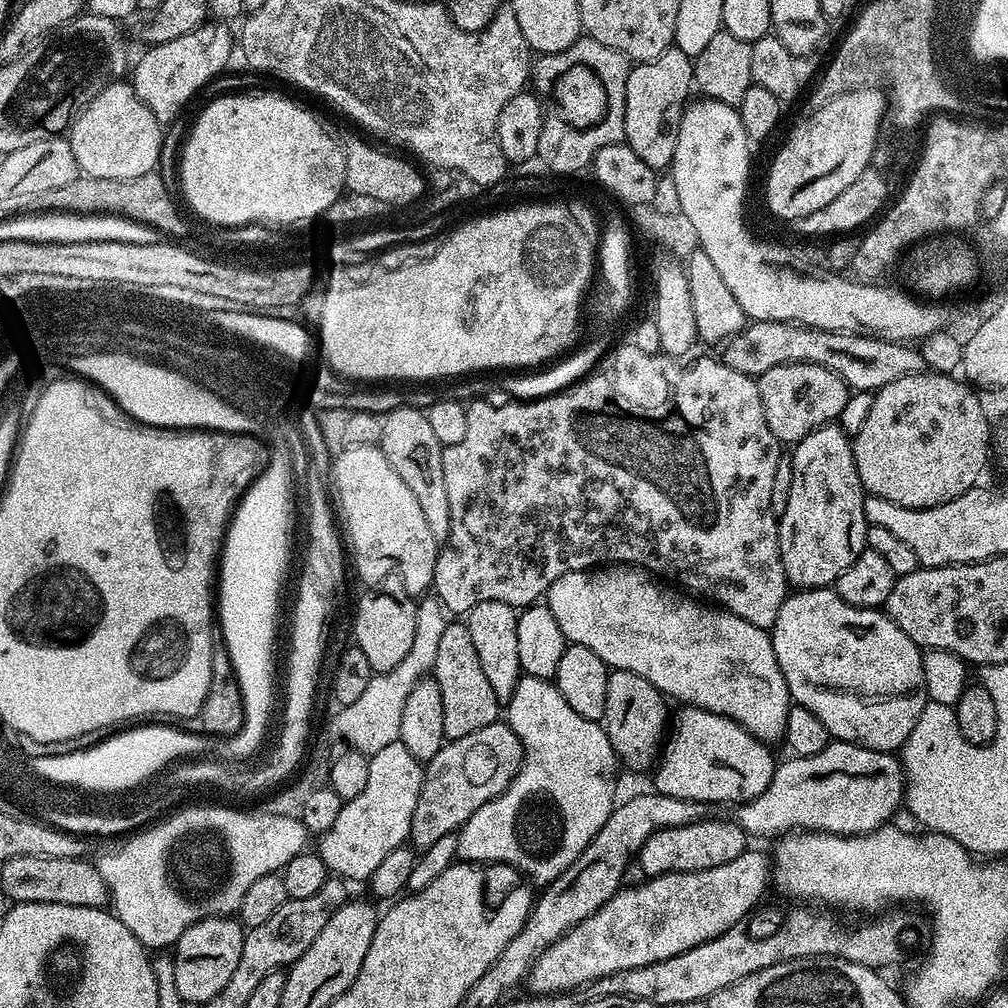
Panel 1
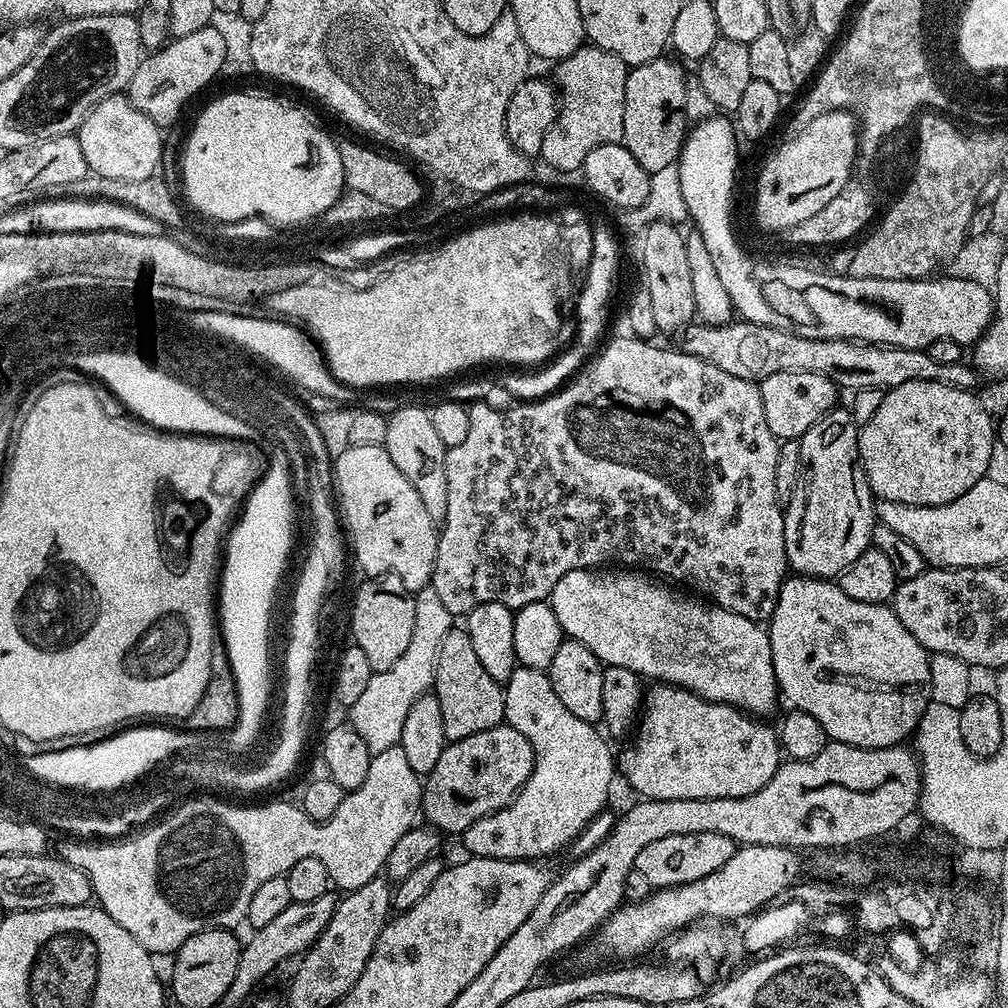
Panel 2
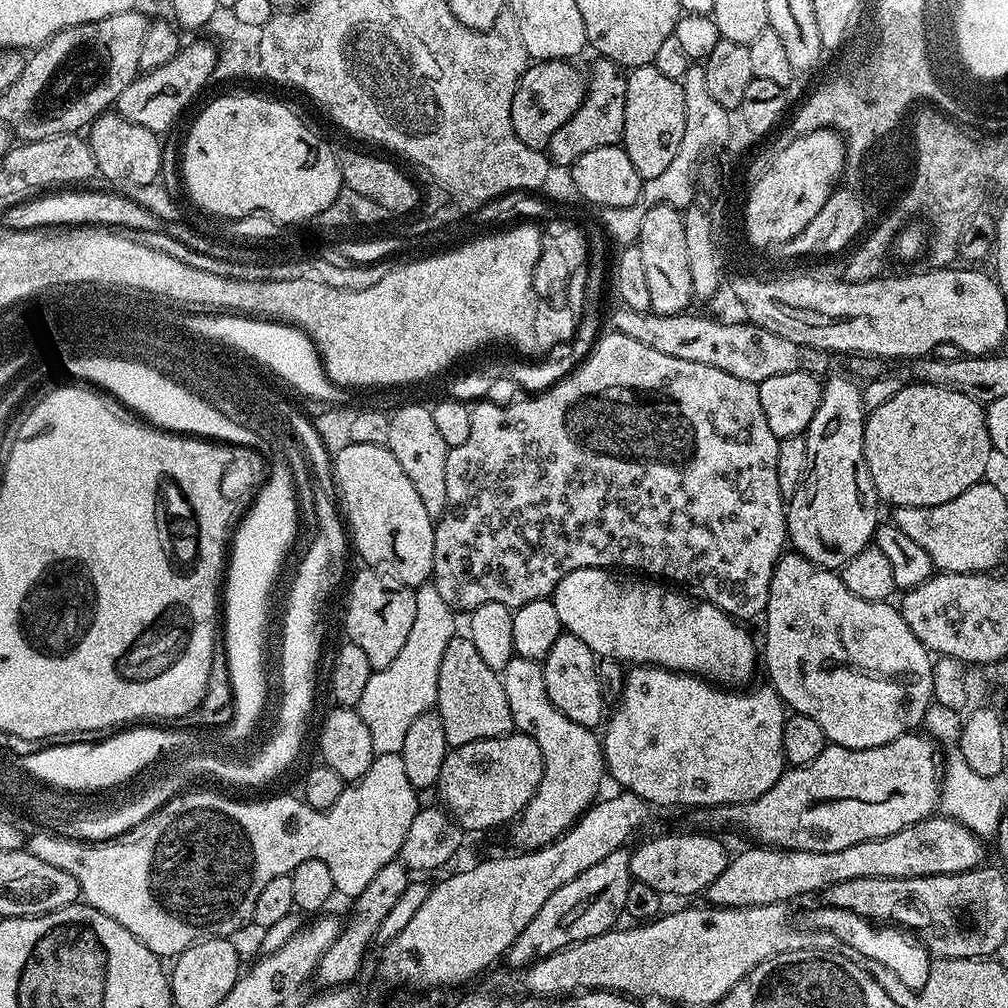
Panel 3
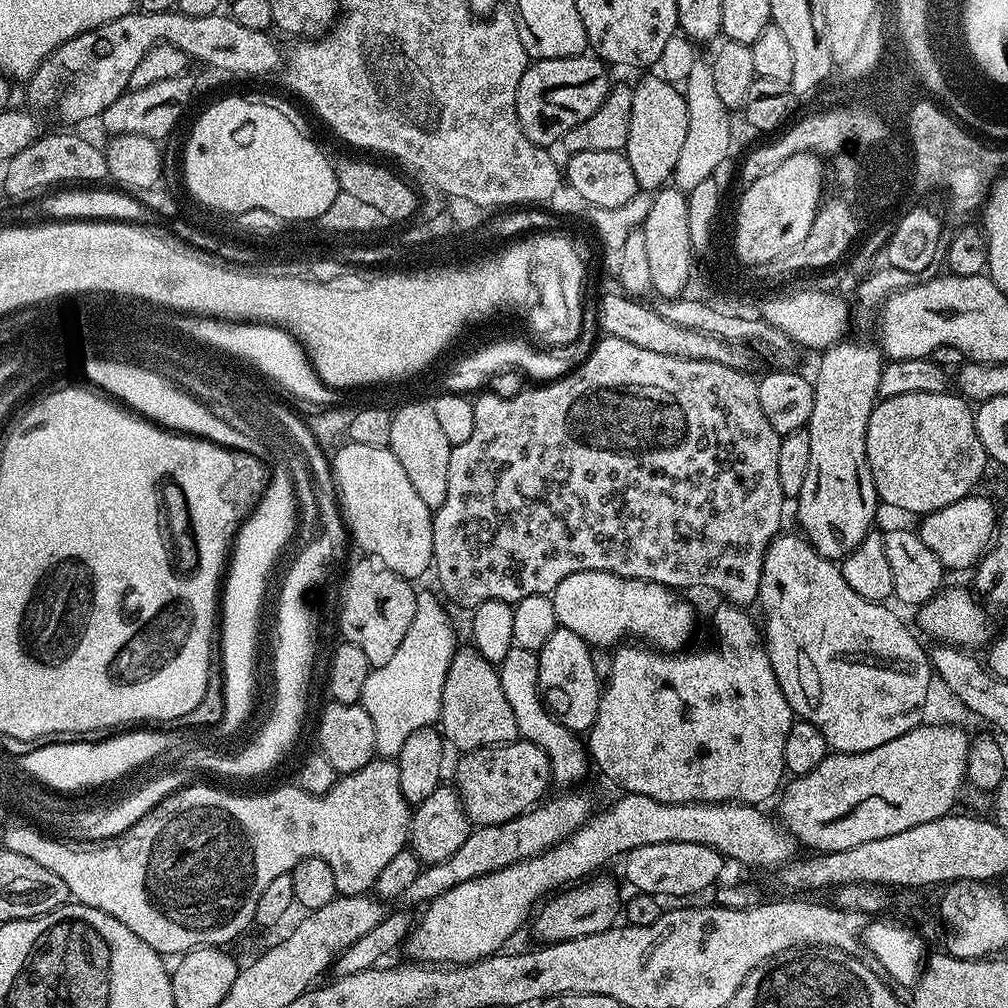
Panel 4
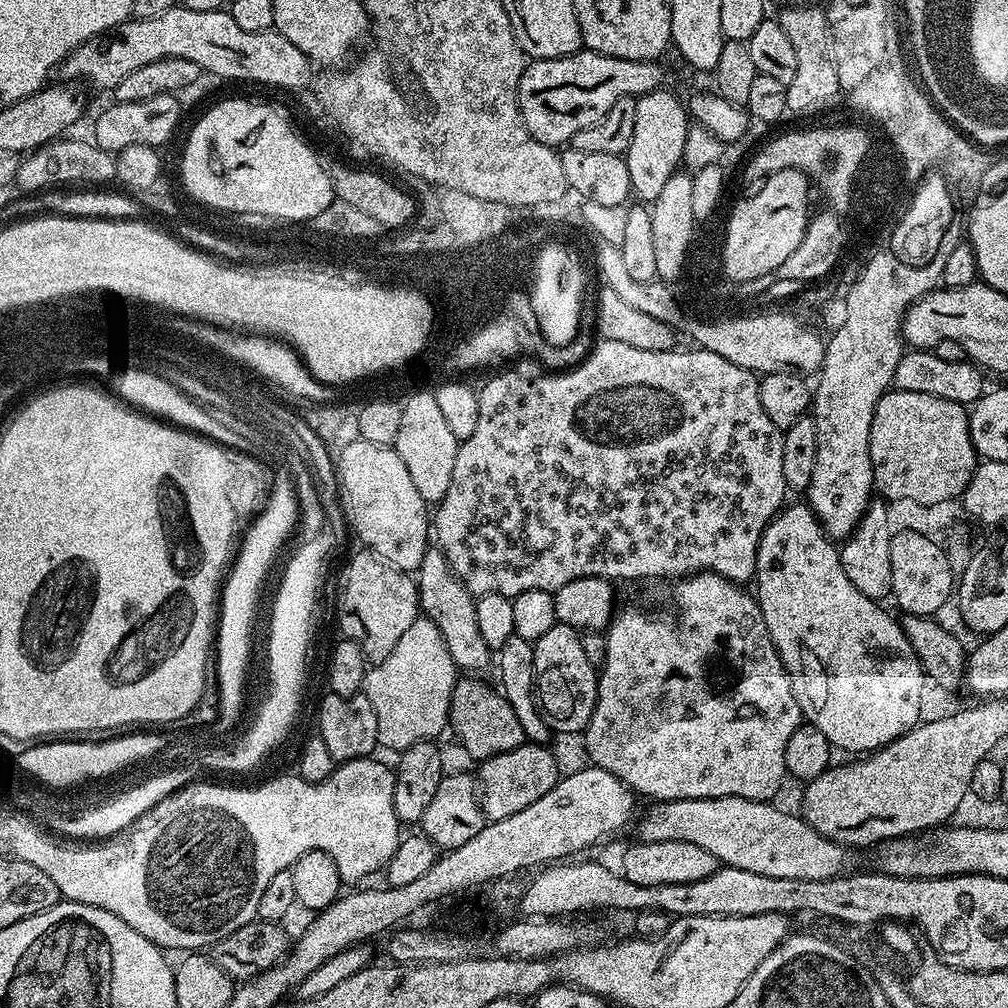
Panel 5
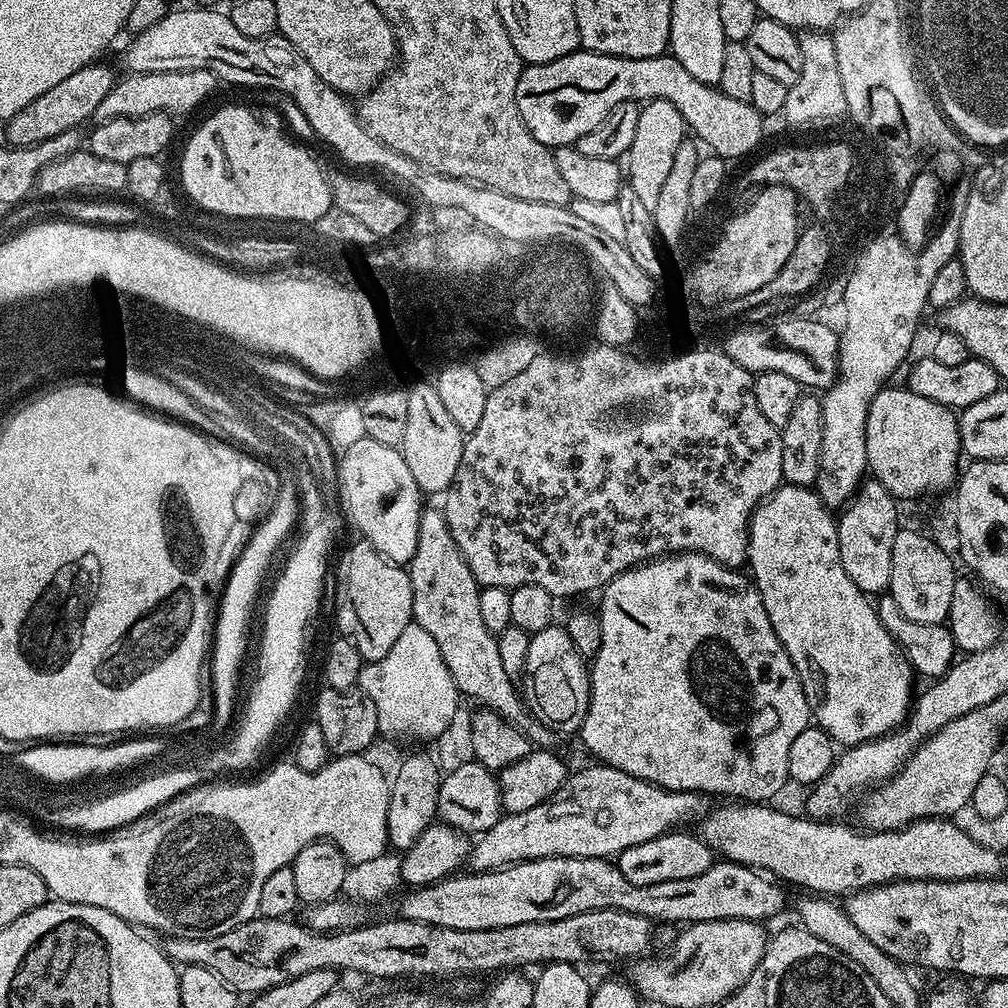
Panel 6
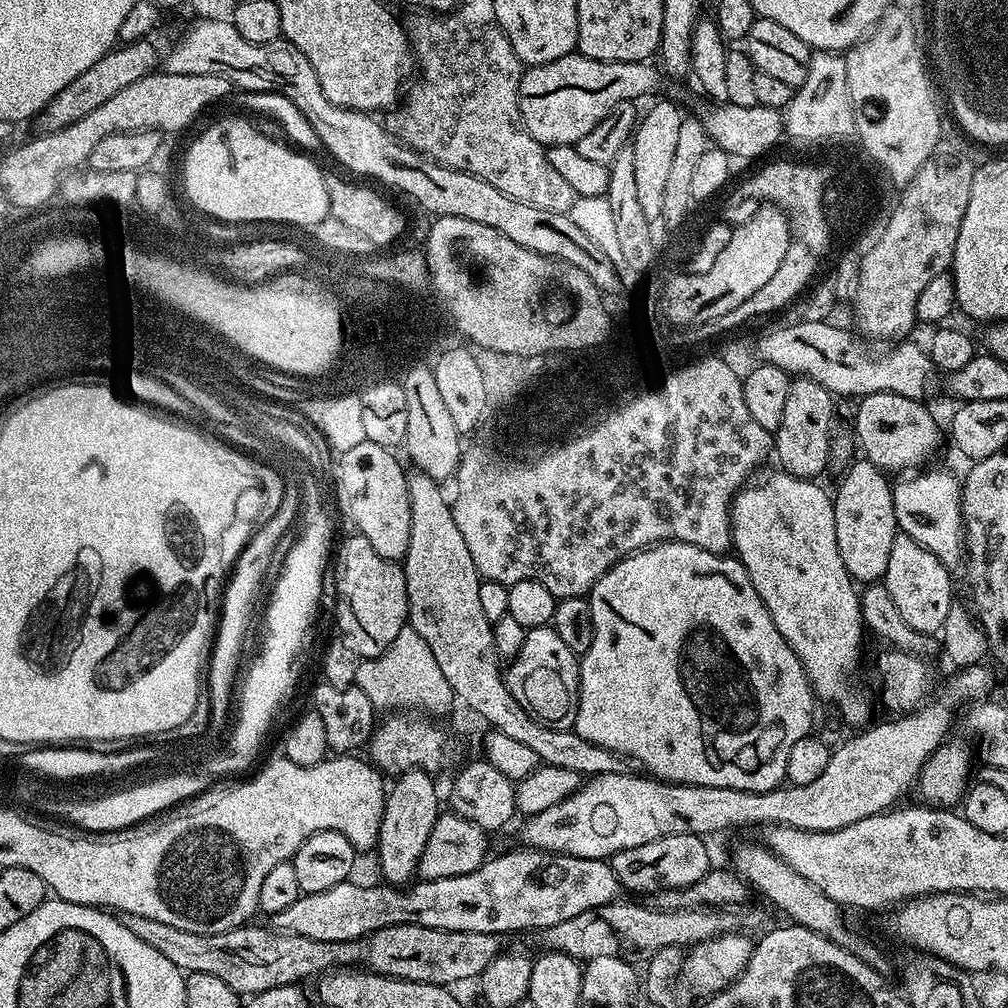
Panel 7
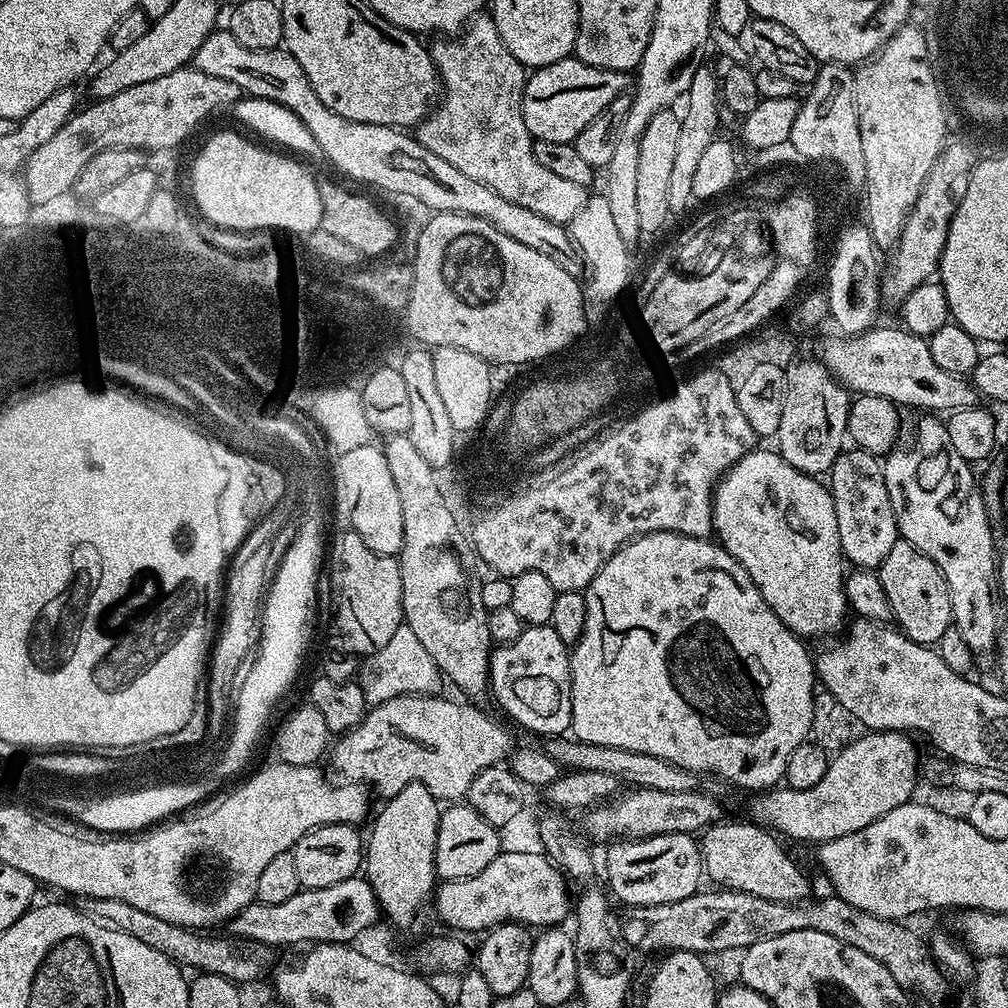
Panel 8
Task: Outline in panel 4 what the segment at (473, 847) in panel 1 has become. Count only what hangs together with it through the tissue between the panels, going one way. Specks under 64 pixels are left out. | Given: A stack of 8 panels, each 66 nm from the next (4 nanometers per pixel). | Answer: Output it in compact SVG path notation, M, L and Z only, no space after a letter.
M515 646L502 658L498 666L502 691L506 693L506 702L510 702L510 710L514 710L514 722L518 722L520 736L525 740L539 744L548 755L552 767L553 781L560 786L576 786L590 769L590 757L582 743L581 737L566 726L562 726L544 706L540 699L536 675L538 674L537 653Z

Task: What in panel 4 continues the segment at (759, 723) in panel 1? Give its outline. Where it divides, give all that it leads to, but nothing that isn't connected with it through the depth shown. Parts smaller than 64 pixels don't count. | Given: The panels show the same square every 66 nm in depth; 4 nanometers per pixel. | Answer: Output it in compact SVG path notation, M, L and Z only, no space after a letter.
M586 570L578 574L570 574L558 582L558 586L550 594L554 614L559 627L566 630L574 630L578 638L585 640L589 646L602 649L611 649L619 645L623 636L637 636L637 641L651 646L657 650L663 650L669 654L679 653L689 647L688 639L696 628L696 612L688 600L683 600L681 593L675 588L667 588L665 584L639 580L638 578L626 579L618 574L599 572L598 570Z

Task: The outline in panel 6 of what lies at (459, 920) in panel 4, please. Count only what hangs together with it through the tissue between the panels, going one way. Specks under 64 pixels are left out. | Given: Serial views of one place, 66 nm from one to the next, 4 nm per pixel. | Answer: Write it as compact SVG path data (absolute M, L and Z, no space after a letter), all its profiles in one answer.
M764 802L721 804L724 805L721 808L713 807L698 824L699 835L713 853L719 854L723 859L732 860L735 864L763 870L785 885L797 884L800 888L808 888L804 890L812 894L829 894L840 898L845 894L860 892L864 888L888 884L891 880L991 880L1003 873L1000 872L1004 868L1003 855L964 834L952 818L916 820L905 828L897 828L895 832L873 832L836 824L840 822L813 820L803 815L791 816L788 812L768 808L772 806Z

